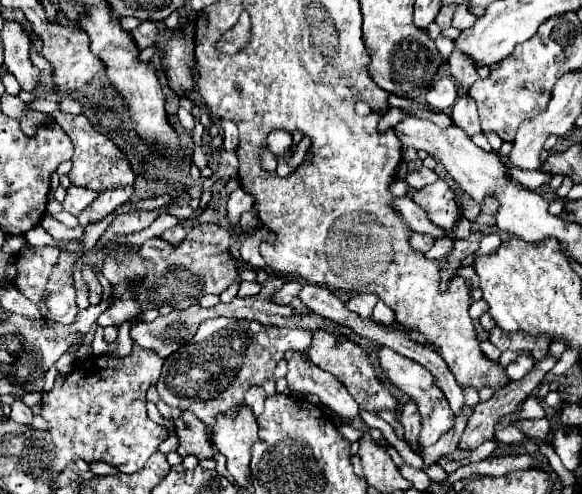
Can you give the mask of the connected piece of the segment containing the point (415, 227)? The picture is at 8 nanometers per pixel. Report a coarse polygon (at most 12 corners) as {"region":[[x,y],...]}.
{"region":[[409,196],[395,198],[393,210],[413,232],[441,238],[425,210]]}

